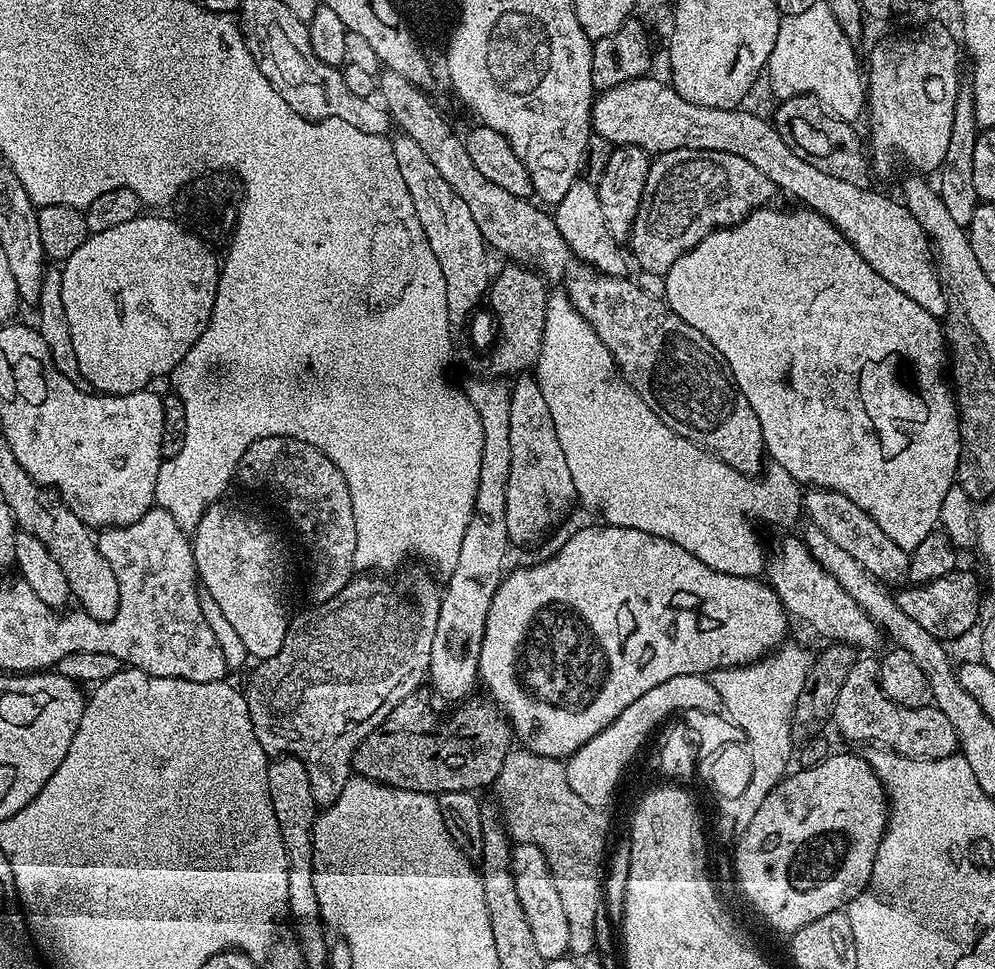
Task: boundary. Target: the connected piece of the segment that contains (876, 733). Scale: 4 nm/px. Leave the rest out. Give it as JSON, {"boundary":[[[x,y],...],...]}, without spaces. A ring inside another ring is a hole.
{"boundary":[[[857,655],[842,690],[838,690],[838,702],[832,707],[831,723],[848,740],[857,740],[867,746],[879,746],[895,752],[897,756],[909,756],[915,760],[937,760],[953,755],[958,745],[954,726],[942,710],[935,706],[907,708],[896,704],[880,689],[880,661],[875,655]]]}

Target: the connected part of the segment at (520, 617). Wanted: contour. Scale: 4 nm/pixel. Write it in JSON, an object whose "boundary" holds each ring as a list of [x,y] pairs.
{"boundary":[[[607,522],[601,523],[601,528],[580,528],[549,560],[541,564],[532,564],[529,568],[516,568],[507,573],[501,580],[494,598],[490,602],[490,612],[486,614],[484,637],[480,647],[479,683],[488,687],[488,696],[505,718],[512,725],[515,739],[523,747],[529,748],[539,756],[549,756],[558,761],[572,756],[594,734],[598,734],[630,702],[642,698],[646,690],[666,682],[670,678],[678,678],[678,674],[694,674],[703,676],[717,672],[719,668],[742,668],[755,664],[771,650],[778,648],[788,632],[790,617],[785,612],[778,594],[763,579],[750,576],[735,576],[722,574],[718,570],[710,570],[706,562],[698,562],[694,554],[682,550],[674,542],[666,538],[658,538],[654,534],[646,534],[646,530],[630,530],[622,526],[614,526]]]}

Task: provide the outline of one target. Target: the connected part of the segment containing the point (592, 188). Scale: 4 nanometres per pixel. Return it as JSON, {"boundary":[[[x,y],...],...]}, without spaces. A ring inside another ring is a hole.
{"boundary":[[[577,178],[574,186],[566,190],[566,198],[562,198],[562,202],[554,206],[554,219],[562,238],[568,243],[577,260],[591,264],[596,271],[604,272],[607,276],[624,276],[627,273],[629,261],[626,259],[625,249],[623,252],[620,249],[623,247],[617,240],[610,238],[610,230],[606,230],[606,218],[602,214],[602,202],[598,202],[596,185]]]}

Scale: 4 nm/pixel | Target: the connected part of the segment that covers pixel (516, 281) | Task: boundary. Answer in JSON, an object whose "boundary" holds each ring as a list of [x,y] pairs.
{"boundary":[[[508,262],[500,273],[495,273],[486,297],[487,307],[495,317],[498,329],[498,343],[492,356],[492,368],[497,377],[512,378],[517,374],[524,374],[535,365],[542,350],[542,334],[546,326],[546,306],[548,305],[549,285],[535,267],[525,266],[519,262]]]}

